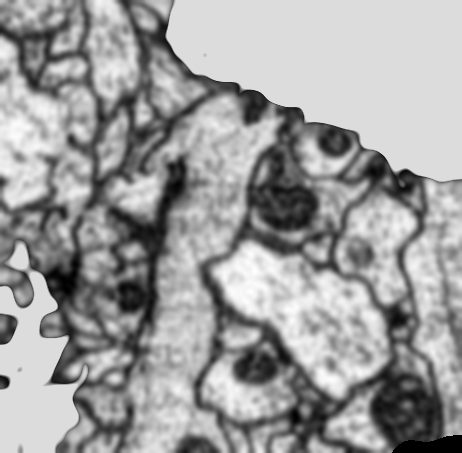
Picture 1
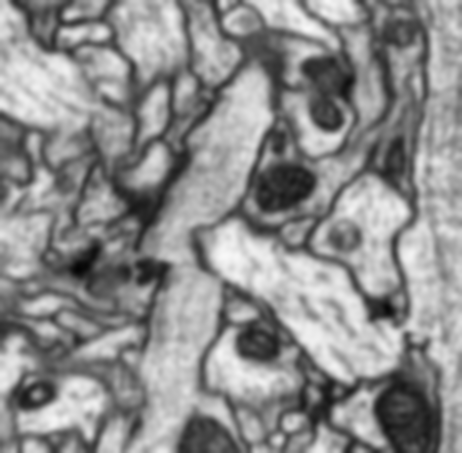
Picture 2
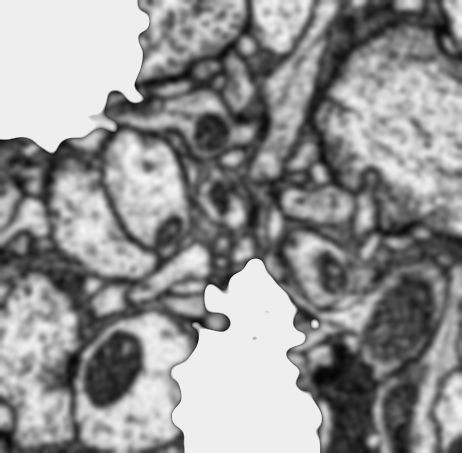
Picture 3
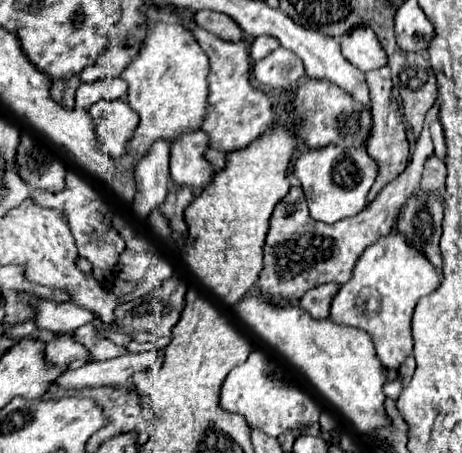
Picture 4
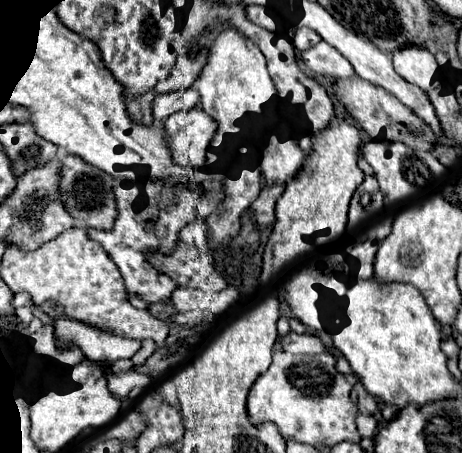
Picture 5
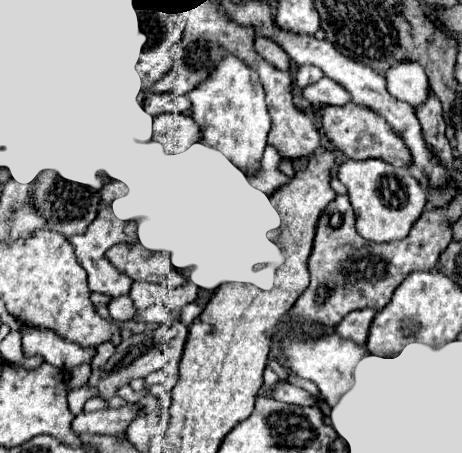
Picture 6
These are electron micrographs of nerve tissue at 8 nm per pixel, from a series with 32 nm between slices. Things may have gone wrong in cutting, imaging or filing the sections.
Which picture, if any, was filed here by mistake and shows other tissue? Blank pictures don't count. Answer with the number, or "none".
3

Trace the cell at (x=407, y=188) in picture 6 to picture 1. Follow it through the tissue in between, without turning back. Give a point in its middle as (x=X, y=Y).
(x=326, y=150)

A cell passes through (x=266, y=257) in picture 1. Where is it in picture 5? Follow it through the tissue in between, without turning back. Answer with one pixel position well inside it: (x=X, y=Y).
(x=391, y=338)

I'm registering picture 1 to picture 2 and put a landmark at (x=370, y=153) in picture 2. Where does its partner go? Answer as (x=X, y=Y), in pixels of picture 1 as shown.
(x=377, y=176)

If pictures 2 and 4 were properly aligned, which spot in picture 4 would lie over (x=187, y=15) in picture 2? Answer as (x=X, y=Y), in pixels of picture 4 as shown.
(x=210, y=61)

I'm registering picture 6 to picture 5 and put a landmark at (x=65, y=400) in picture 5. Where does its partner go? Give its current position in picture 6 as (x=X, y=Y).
(x=25, y=404)

